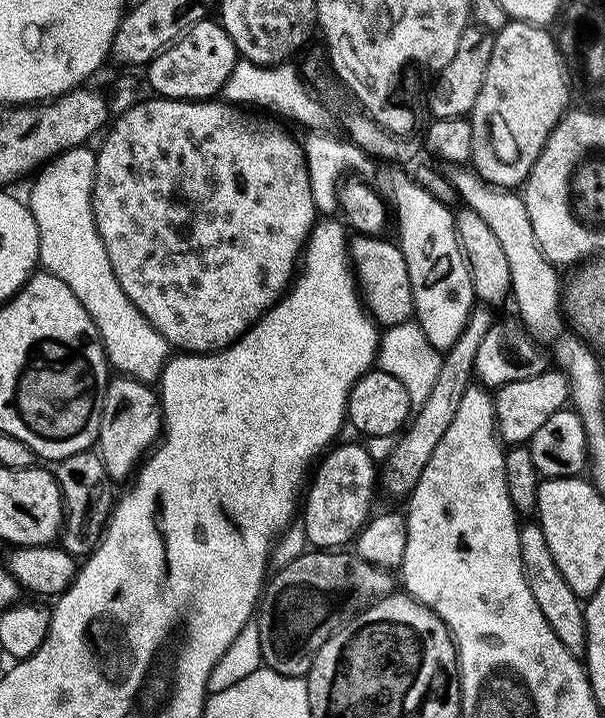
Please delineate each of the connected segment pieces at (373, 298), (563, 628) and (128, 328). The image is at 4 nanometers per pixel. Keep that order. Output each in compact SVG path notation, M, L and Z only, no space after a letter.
M356 238L350 244L350 260L354 265L354 276L358 281L363 299L370 305L375 319L381 325L403 324L413 315L412 287L408 277L408 267L399 247L385 238Z
M521 523L518 535L520 537L522 574L526 578L527 585L530 586L530 592L533 594L535 602L538 603L538 608L542 610L542 616L546 618L546 622L550 624L558 640L570 650L572 656L581 657L587 644L587 636L584 611L579 597L573 594L569 584L562 578L562 574L554 562L554 556L550 554L550 546L546 546L546 534L542 534L539 523Z
M88 146L71 148L47 161L39 169L27 207L40 231L39 263L58 277L82 302L96 323L98 339L104 345L106 359L117 373L152 382L159 377L170 356L170 345L130 302L112 269L106 246L96 229L92 213L92 183L96 177L96 152Z

